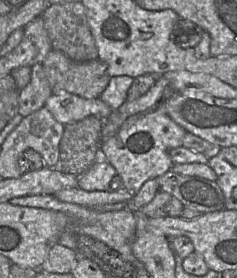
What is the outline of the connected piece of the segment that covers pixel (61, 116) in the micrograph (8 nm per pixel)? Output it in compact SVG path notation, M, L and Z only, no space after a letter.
M67 91L52 93L45 106L54 118L64 125L80 121L87 116L106 119L113 111L100 97L87 99Z

